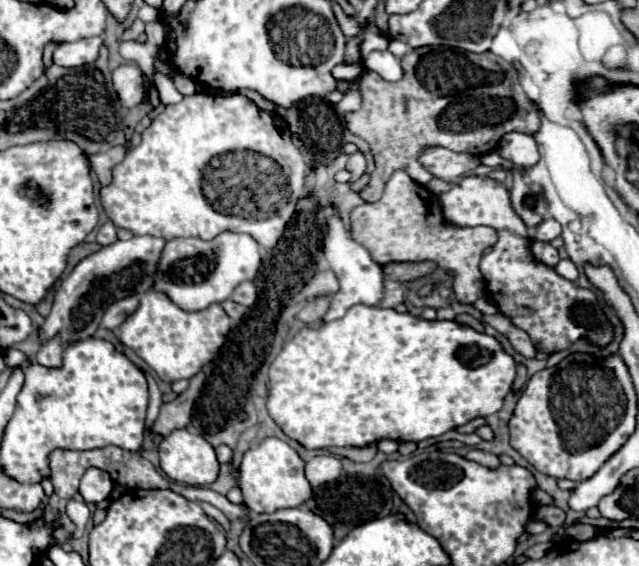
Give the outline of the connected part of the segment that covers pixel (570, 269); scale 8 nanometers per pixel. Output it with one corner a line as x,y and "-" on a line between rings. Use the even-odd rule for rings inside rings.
561,260
557,266
555,266
555,272
559,274
559,276
563,276
563,278
567,278
567,280
577,280
577,276
579,276
579,270
577,270
577,266
571,262
571,260

